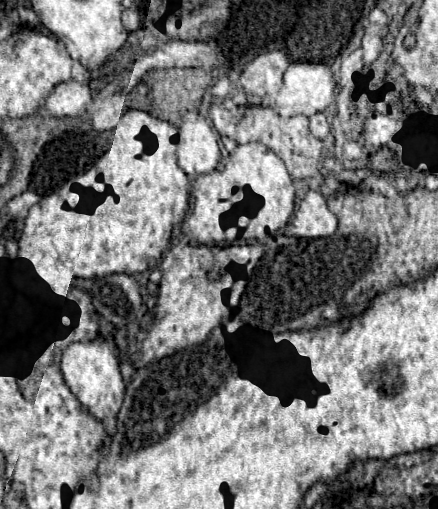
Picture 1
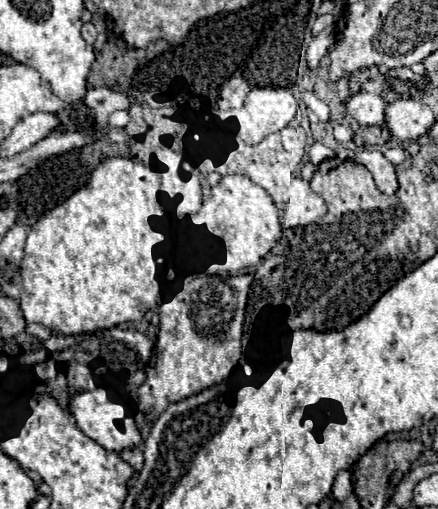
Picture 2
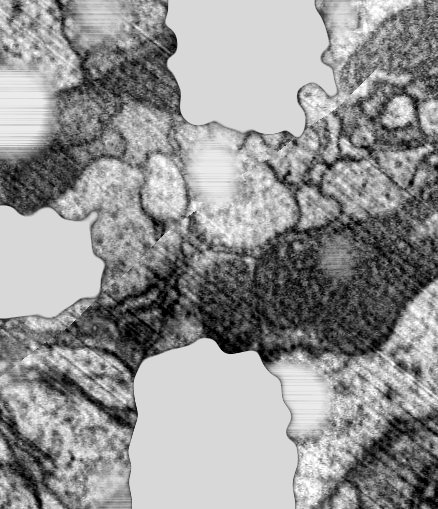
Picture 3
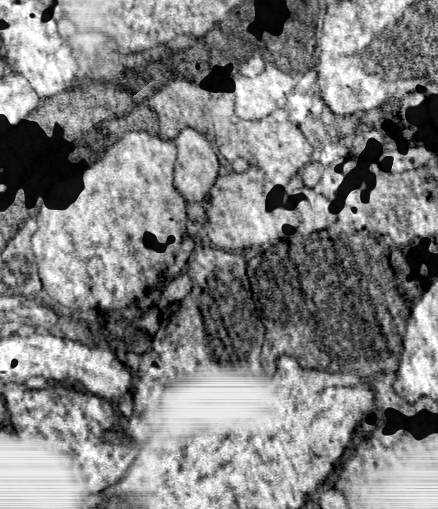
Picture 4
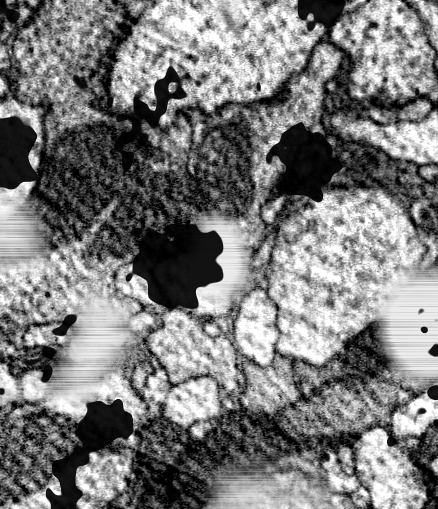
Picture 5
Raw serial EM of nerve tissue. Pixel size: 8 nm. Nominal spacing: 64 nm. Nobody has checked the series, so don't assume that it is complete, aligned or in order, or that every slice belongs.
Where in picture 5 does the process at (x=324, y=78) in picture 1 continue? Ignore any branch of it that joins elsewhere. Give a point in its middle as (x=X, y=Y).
(x=198, y=398)

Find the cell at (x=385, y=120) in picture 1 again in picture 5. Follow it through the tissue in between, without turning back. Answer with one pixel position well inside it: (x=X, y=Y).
(x=34, y=386)

